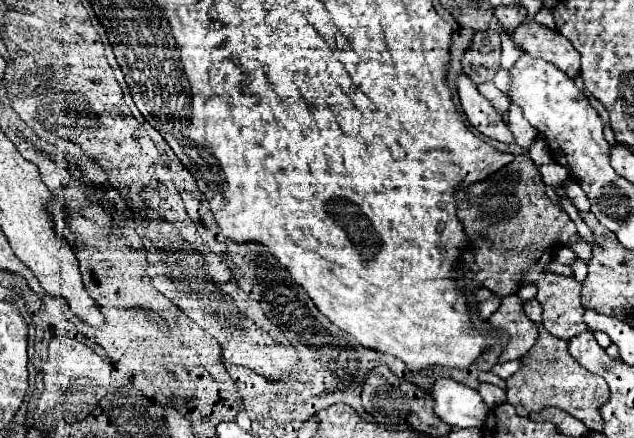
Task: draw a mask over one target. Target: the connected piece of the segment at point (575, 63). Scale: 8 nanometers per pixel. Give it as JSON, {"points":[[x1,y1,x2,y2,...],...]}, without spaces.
{"points":[[524,19,524,23,512,31,512,41,528,55,554,63,572,79,580,73,580,55,574,51,572,43,558,31,538,25,534,19]]}

